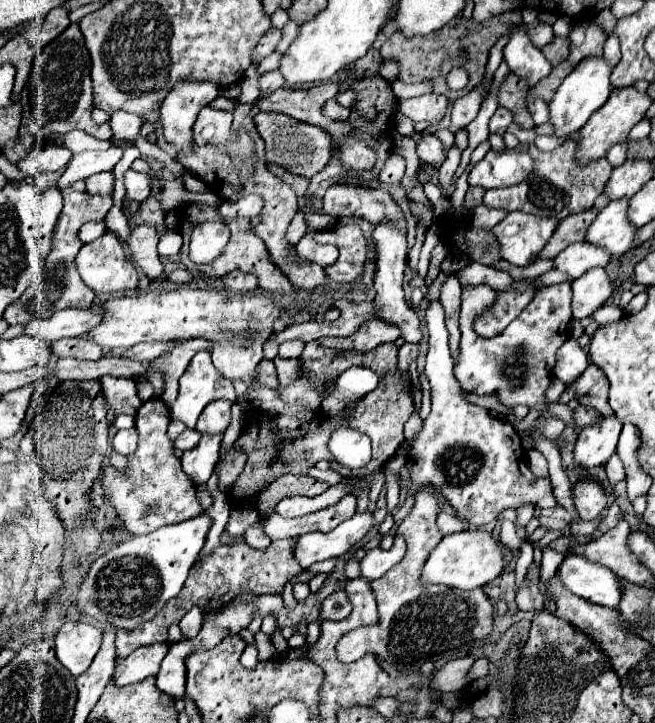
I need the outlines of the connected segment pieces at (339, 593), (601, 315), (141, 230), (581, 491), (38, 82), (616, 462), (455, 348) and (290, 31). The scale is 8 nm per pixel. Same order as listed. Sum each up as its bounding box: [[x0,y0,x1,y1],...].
[[320,590,352,620],[592,304,624,326],[130,224,162,280],[572,480,606,520],[32,24,112,136],[606,452,626,484],[440,274,461,362],[276,22,298,54]]

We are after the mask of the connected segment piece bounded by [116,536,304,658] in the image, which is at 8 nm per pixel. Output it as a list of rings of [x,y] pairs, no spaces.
[[[296,536],[280,542],[272,542],[266,550],[254,550],[248,544],[232,544],[232,546],[218,546],[212,554],[204,556],[196,566],[190,570],[190,576],[184,584],[184,590],[170,600],[162,612],[146,622],[144,626],[138,626],[134,630],[116,630],[116,650],[118,656],[130,656],[136,648],[144,644],[154,642],[166,642],[166,630],[170,624],[178,624],[180,618],[198,604],[204,612],[218,610],[220,606],[228,604],[234,596],[238,596],[242,590],[250,590],[256,596],[260,594],[276,594],[276,590],[284,592],[284,586],[288,578],[300,574],[304,568],[298,566],[298,562],[292,558],[292,546],[296,544]]]

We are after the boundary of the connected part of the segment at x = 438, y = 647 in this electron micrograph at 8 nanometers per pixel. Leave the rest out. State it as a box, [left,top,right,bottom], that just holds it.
[336,490,492,664]

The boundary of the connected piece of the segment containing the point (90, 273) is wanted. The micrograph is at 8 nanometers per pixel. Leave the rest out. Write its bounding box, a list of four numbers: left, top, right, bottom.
[76,230,138,294]

